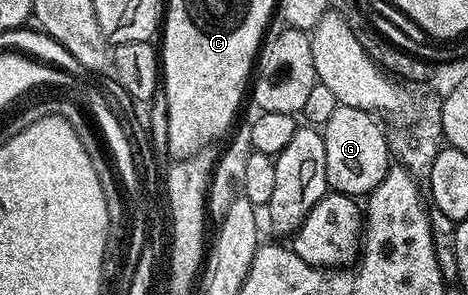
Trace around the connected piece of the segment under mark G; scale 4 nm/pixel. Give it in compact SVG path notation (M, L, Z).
M337 105L323 127L327 148L329 190L350 196L367 196L385 179L391 165L391 142L376 117L367 110Z

